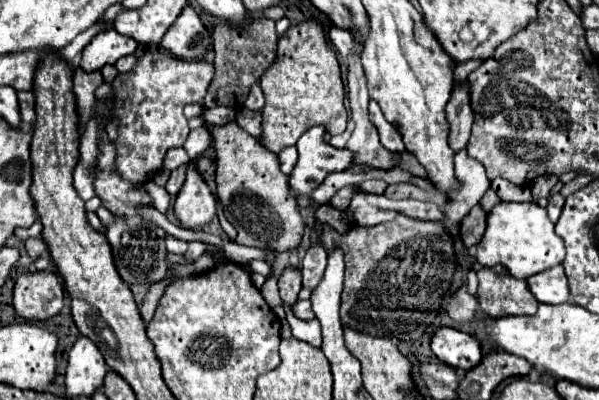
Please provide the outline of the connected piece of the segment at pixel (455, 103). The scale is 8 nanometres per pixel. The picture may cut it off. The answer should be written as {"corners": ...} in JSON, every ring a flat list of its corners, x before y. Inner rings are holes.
{"corners":[[454,83,452,97,446,105,446,115,450,121,450,145,454,151,466,147,470,129,474,123,474,111,470,109,470,83]]}

